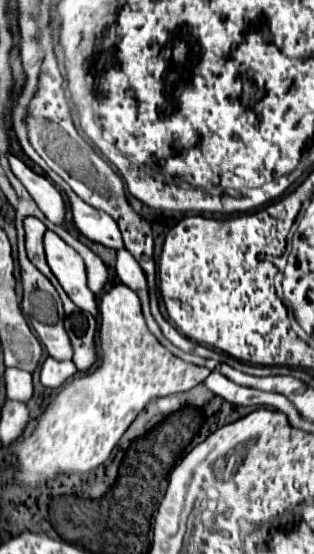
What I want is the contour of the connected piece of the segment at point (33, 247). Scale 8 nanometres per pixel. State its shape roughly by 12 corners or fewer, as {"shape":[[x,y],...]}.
{"shape":[[25,218],[25,248],[31,262],[45,262],[43,234],[47,226]]}

